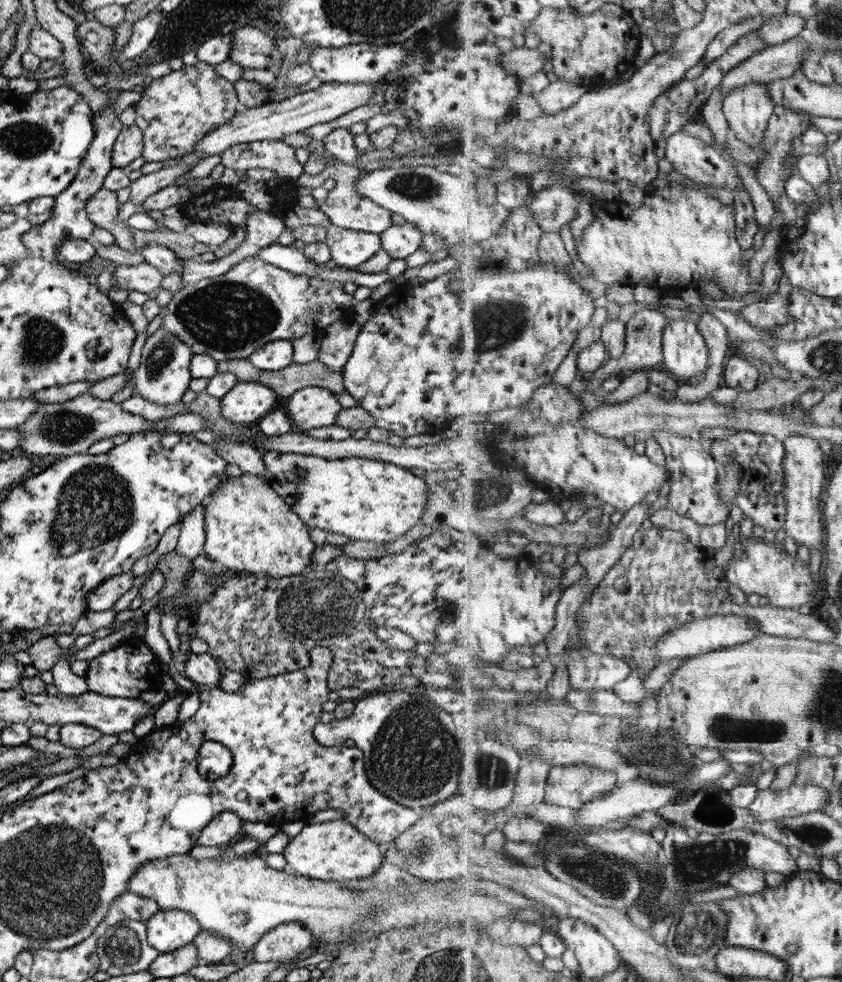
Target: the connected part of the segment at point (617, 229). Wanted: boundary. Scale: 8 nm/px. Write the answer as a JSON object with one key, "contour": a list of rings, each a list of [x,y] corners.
{"contour":[[[663,188],[657,192],[647,191],[642,206],[633,212],[628,211],[622,203],[609,203],[605,208],[603,208],[603,210],[594,208],[594,213],[595,216],[593,224],[590,224],[590,226],[585,229],[582,238],[575,239],[575,250],[577,250],[576,252],[579,257],[579,261],[587,266],[588,270],[591,270],[593,277],[599,281],[607,283],[609,286],[622,283],[631,286],[645,285],[658,289],[663,286],[678,286],[677,282],[681,282],[681,288],[691,286],[696,287],[701,278],[707,278],[709,276],[713,282],[717,282],[717,284],[721,284],[724,287],[724,298],[726,298],[726,296],[731,296],[730,298],[737,299],[746,297],[749,293],[760,291],[765,286],[763,277],[760,278],[757,283],[753,284],[751,278],[749,278],[749,270],[747,270],[749,261],[746,262],[746,264],[741,261],[744,248],[738,241],[736,208],[733,204],[723,204],[719,198],[715,198],[715,195],[707,196],[705,192],[697,192],[693,189],[670,190],[668,188]]]}

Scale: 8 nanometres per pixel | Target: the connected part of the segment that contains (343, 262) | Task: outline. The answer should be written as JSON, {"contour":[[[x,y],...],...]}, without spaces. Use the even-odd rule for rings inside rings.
{"contour":[[[338,226],[326,228],[324,243],[336,266],[355,269],[380,249],[378,234],[347,230]]]}

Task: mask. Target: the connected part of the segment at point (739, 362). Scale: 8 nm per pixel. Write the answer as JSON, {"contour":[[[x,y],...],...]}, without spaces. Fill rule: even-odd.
{"contour":[[[735,353],[726,362],[723,383],[737,392],[752,391],[763,381],[759,370],[753,364],[749,364],[744,356]]]}

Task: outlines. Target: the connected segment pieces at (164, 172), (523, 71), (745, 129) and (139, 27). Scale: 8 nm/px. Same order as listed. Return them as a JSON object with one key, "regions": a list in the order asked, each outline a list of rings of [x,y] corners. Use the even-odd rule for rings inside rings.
{"regions":[[[[189,152],[179,158],[179,164],[167,164],[151,174],[143,174],[137,180],[129,184],[129,201],[132,202],[135,212],[145,212],[143,209],[143,200],[156,194],[159,190],[173,185],[175,179],[185,175],[189,169],[193,169],[199,160],[203,159],[203,154]]],[[[515,47],[502,54],[502,66],[521,79],[529,78],[538,72],[545,72],[544,64],[552,62],[552,53],[544,54],[544,49]]],[[[752,82],[732,90],[724,99],[724,114],[735,137],[759,148],[776,109],[767,82]]],[[[153,11],[136,20],[132,24],[129,40],[125,43],[116,60],[123,62],[123,60],[139,56],[151,42],[160,19],[160,12]]]]}

